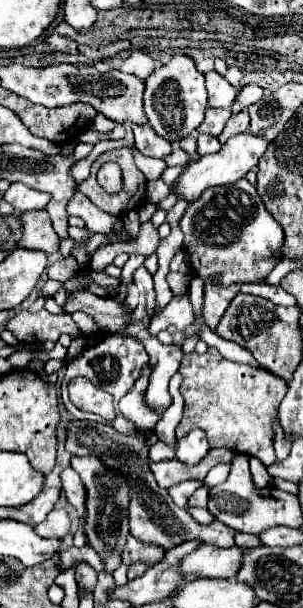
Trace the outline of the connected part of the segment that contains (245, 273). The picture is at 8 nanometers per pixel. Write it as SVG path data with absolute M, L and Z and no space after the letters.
M246 179L206 189L186 209L180 229L194 273L202 275L202 279L218 273L220 285L262 281L278 263L278 249L284 241L282 227L266 213L256 187Z

